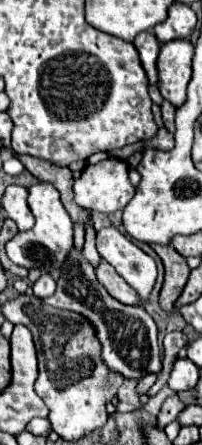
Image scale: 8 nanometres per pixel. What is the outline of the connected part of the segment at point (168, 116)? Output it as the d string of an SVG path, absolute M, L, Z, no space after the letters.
M164 100L162 102L162 118L164 118L164 126L170 130L170 132L174 132L174 112L176 112L176 108L168 102L168 100Z

